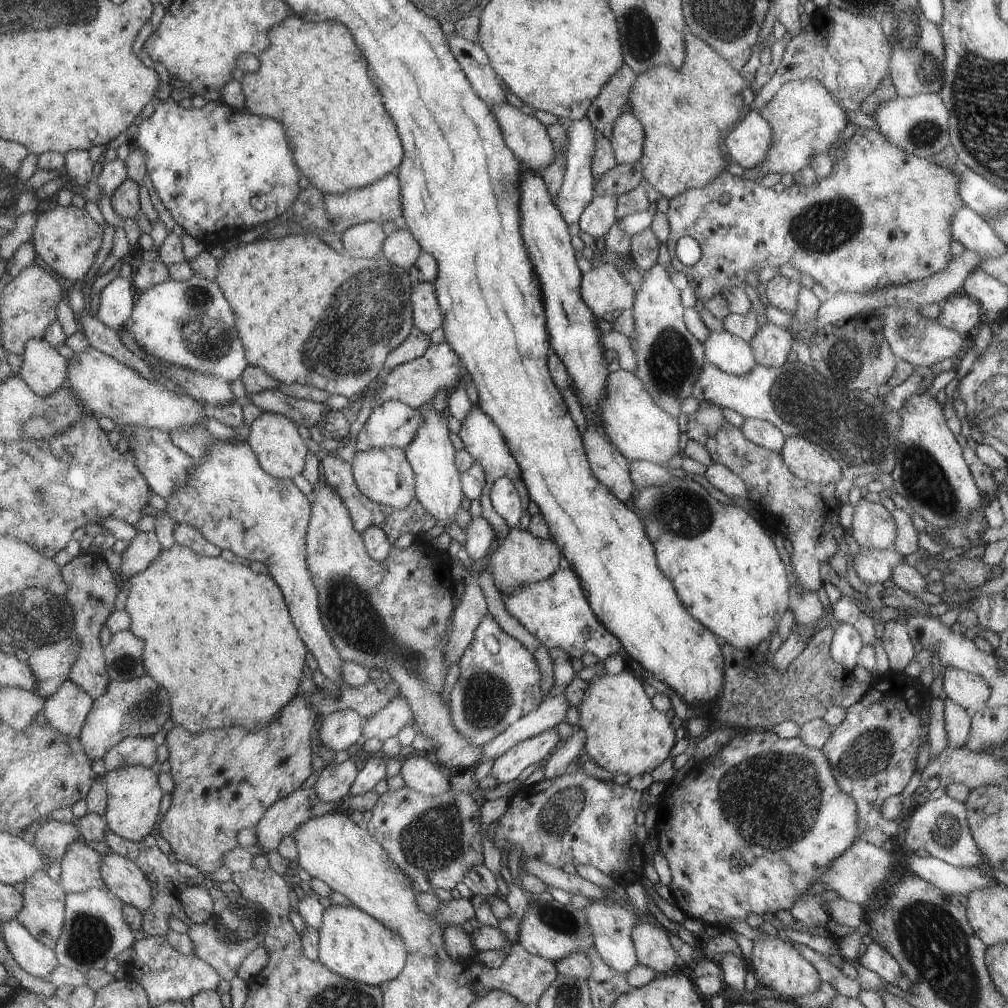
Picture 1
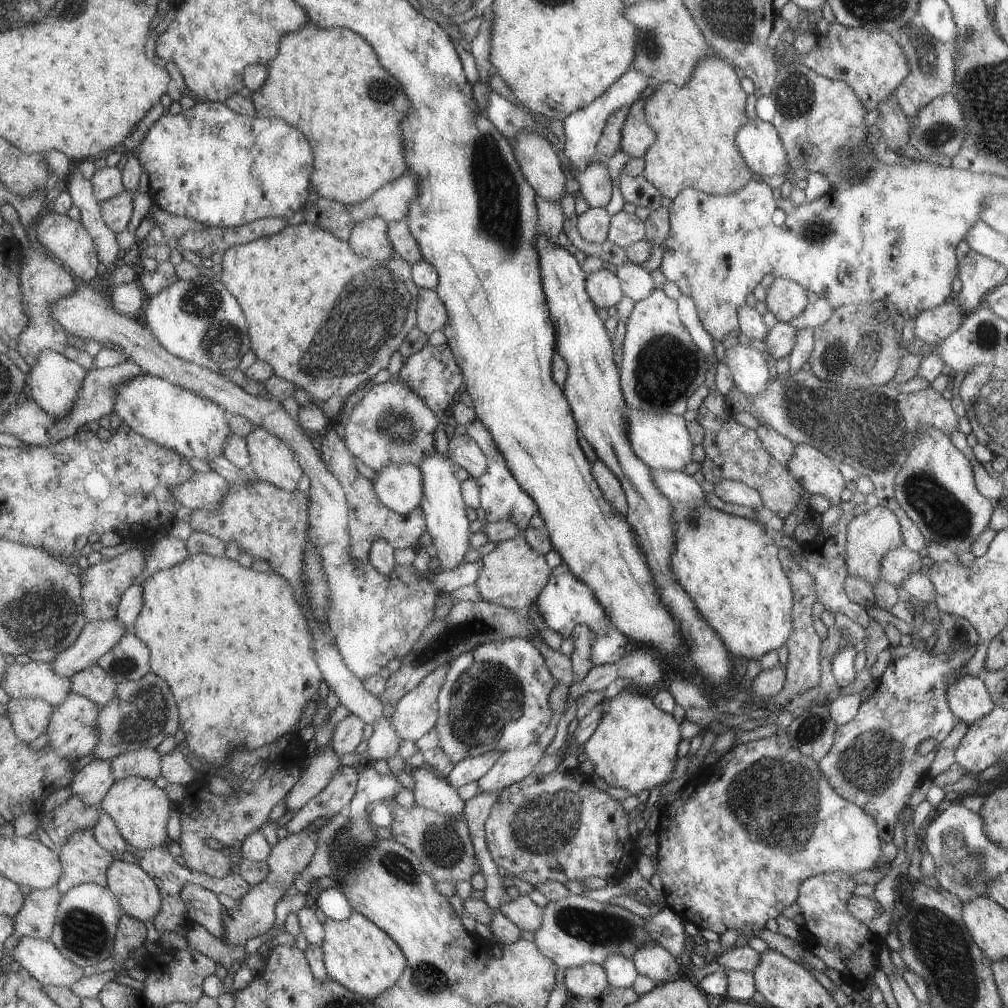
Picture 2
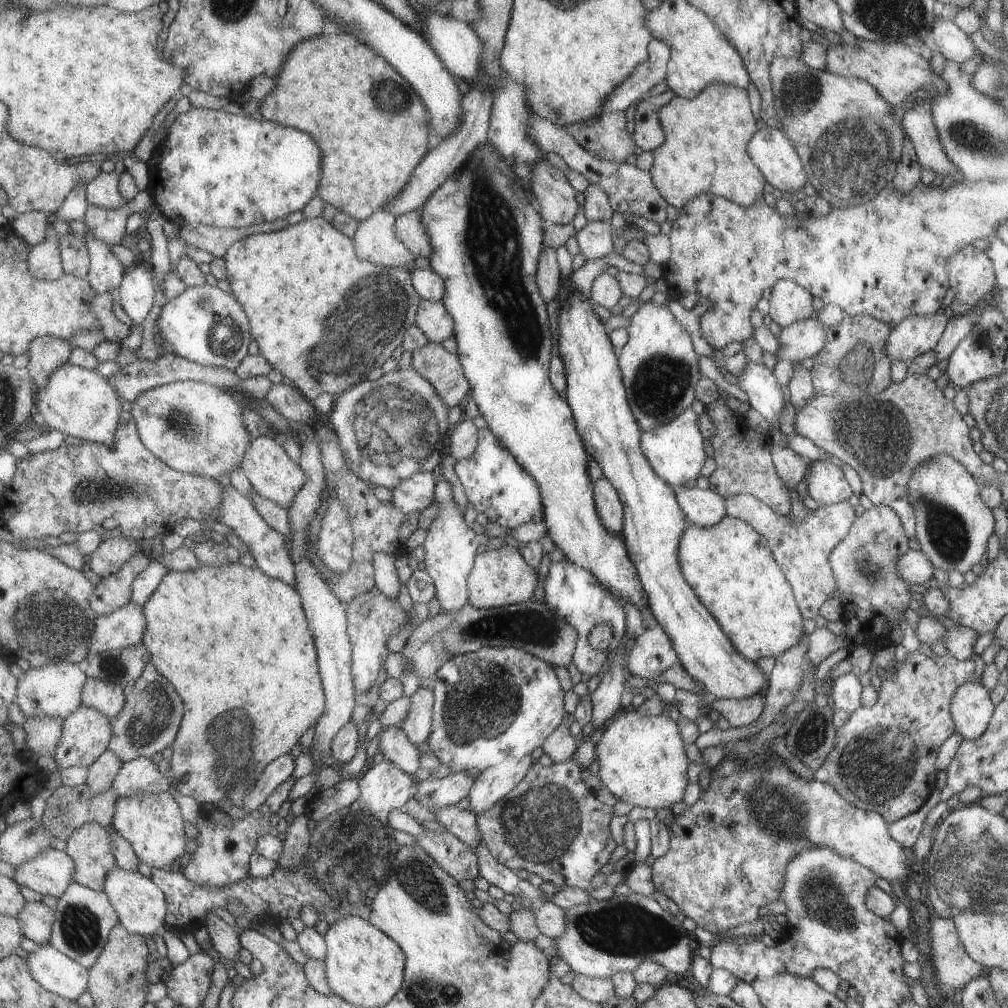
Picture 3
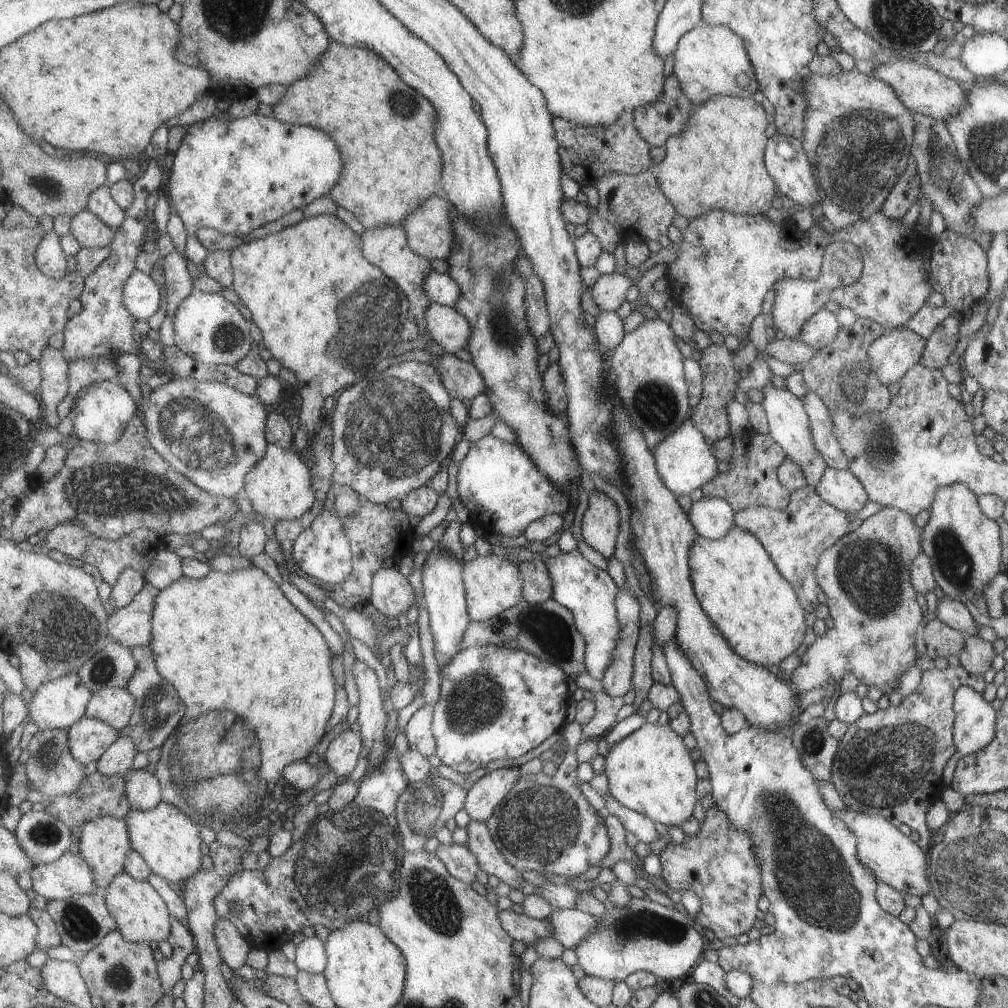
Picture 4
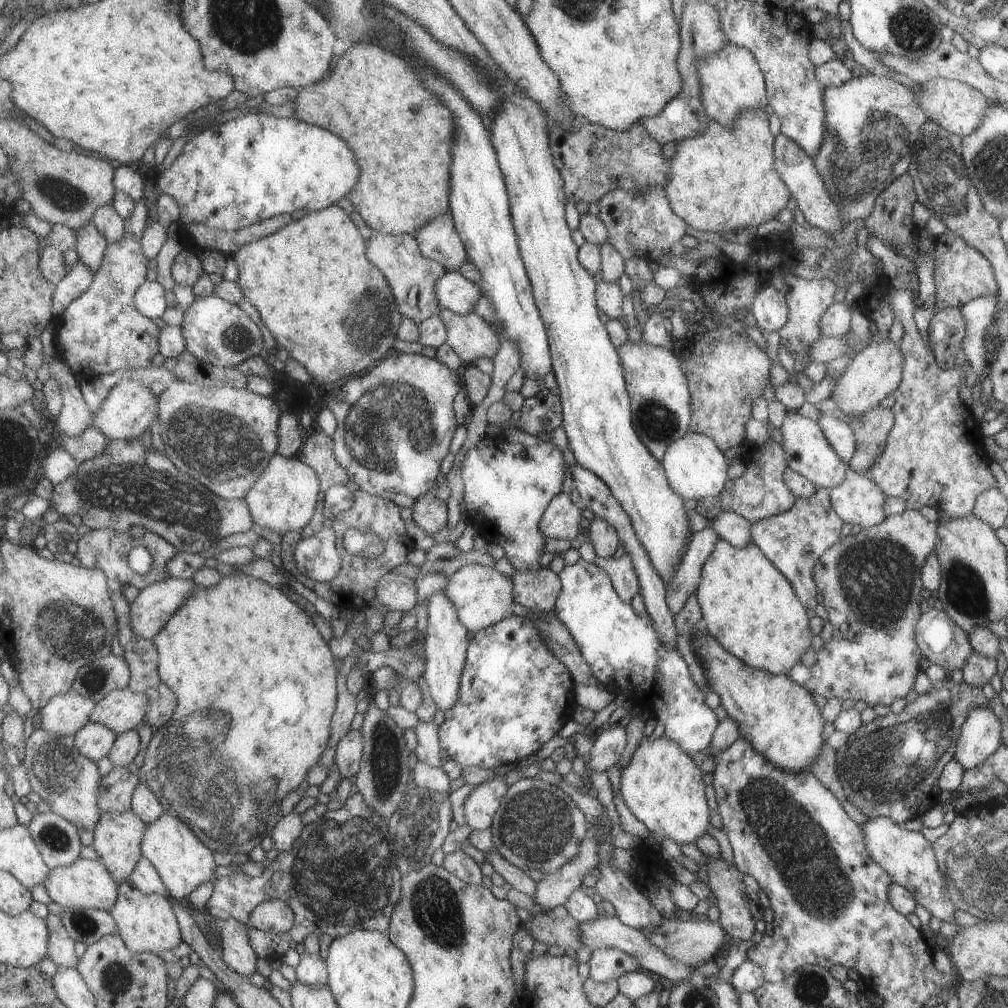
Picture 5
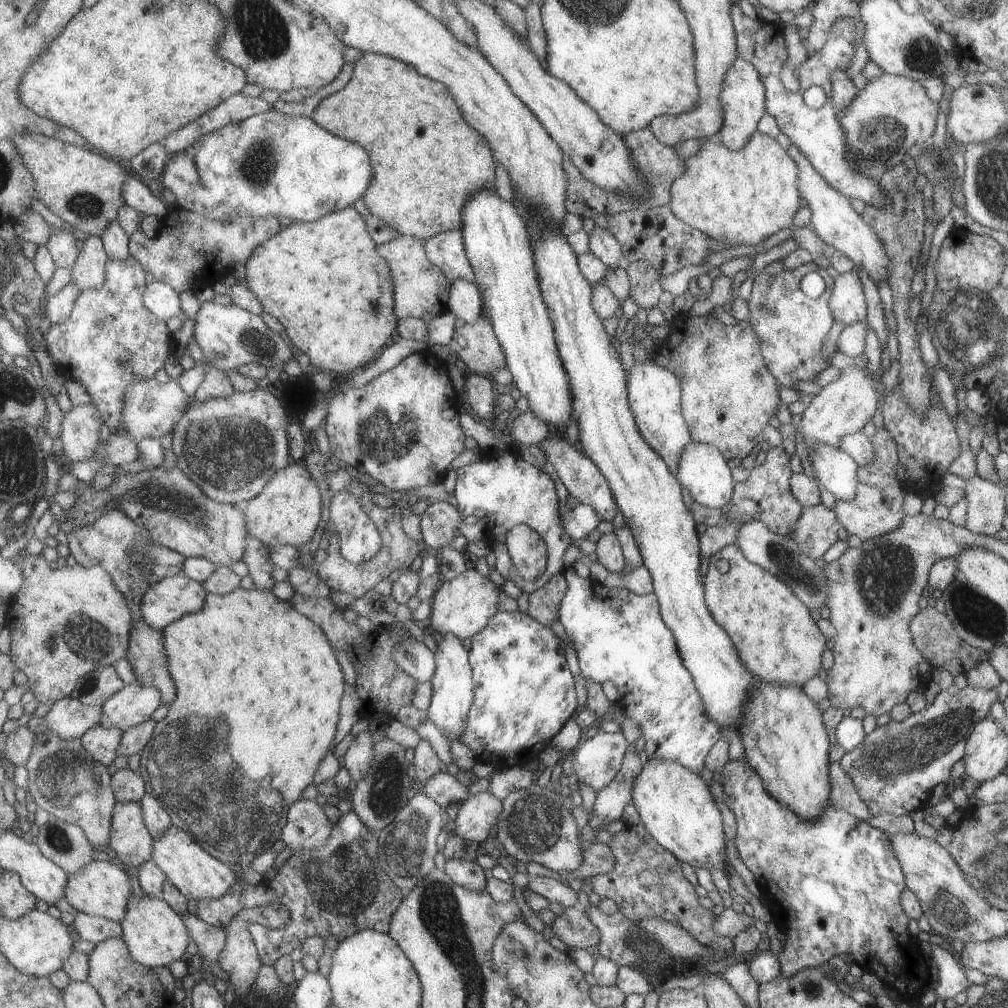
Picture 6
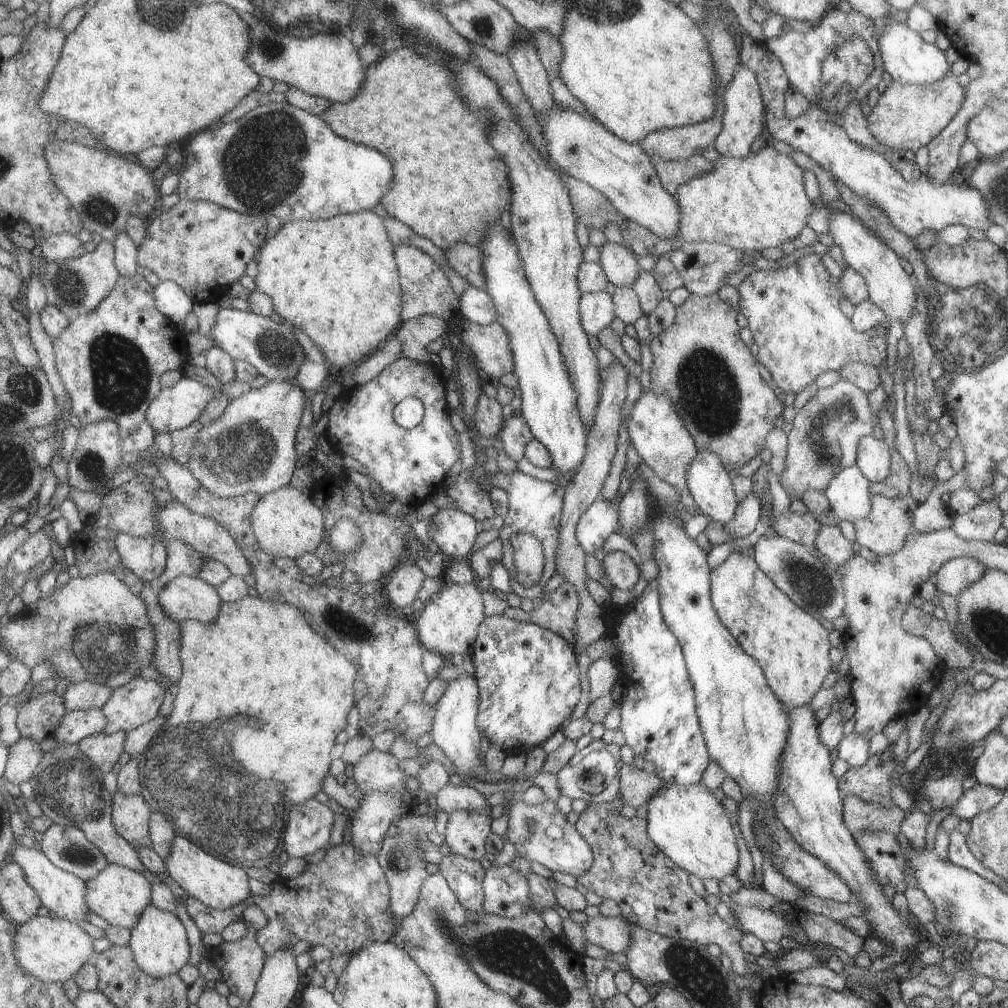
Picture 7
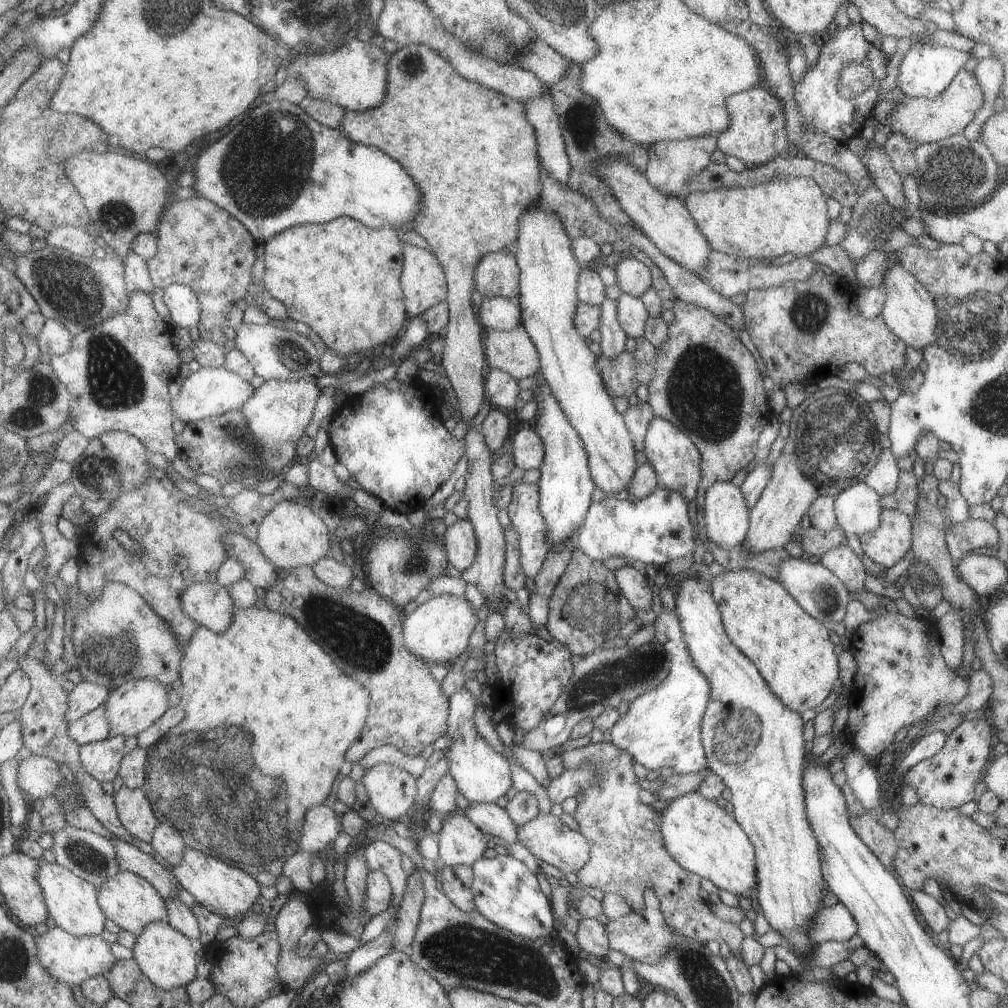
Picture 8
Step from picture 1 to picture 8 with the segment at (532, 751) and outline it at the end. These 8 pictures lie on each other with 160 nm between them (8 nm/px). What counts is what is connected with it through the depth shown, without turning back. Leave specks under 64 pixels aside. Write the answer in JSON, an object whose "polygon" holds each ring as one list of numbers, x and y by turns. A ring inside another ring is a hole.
{"polygon":[[462,811,451,812,442,817,438,832,437,864,445,867,471,866,483,854,487,842,485,836,467,820]]}

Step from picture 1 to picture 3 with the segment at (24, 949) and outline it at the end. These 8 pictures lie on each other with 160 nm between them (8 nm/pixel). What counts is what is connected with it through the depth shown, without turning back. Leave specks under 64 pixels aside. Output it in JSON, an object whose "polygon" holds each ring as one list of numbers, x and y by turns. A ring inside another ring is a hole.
{"polygon":[[50,942,28,953,32,975,43,988,76,1001,87,990,89,969,69,958]]}

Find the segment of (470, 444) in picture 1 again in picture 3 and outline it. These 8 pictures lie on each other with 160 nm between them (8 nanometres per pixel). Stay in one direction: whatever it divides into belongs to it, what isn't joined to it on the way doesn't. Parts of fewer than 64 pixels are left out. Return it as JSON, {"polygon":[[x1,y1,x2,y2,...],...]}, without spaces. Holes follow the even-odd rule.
{"polygon":[[487,426,478,429,473,454,466,461,455,461,453,470,464,488,468,502,478,513,483,514,488,522,511,530,523,523,542,520,543,510,537,484,501,446,501,442]]}

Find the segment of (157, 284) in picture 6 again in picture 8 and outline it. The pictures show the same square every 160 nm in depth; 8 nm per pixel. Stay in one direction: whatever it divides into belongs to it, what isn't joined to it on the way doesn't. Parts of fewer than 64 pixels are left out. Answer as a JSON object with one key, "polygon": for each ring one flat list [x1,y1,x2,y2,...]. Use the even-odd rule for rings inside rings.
{"polygon":[[181,284,169,285,162,296,170,311,171,323,177,327,198,326,202,315,202,304,197,293,190,287]]}

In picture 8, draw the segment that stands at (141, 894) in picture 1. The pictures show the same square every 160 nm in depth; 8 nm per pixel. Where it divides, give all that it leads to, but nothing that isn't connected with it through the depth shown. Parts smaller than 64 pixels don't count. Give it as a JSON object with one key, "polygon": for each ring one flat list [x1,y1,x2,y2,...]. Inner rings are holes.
{"polygon":[[157,921,149,923,145,930,138,936,132,952,137,962,141,965,142,971,160,989,171,990,180,986,187,986,197,976,196,942,189,940,186,934,173,928,171,923]]}

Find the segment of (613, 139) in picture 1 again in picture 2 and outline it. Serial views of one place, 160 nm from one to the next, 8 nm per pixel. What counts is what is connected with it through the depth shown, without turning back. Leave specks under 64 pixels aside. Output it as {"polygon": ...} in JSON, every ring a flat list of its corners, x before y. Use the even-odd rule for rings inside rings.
{"polygon":[[635,99,628,106,627,116,621,127,619,151,625,152,631,159,642,157,656,140,656,134,646,120,644,100]]}

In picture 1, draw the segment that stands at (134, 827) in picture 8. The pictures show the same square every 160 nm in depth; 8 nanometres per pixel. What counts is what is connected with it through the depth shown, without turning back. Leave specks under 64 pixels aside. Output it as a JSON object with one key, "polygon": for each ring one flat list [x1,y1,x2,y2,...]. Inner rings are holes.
{"polygon":[[73,841,61,860,61,883,67,893,84,893,89,889,108,890,102,875,103,856,91,846]]}

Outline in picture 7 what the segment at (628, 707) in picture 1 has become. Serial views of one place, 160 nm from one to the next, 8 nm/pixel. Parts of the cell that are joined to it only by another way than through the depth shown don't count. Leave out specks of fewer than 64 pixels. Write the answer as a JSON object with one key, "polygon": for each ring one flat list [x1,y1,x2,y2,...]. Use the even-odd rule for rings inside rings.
{"polygon":[[700,782,690,785,667,783,645,803,648,836,665,856,701,880,715,878,719,882,723,876,734,874,739,852,733,828,712,790]]}

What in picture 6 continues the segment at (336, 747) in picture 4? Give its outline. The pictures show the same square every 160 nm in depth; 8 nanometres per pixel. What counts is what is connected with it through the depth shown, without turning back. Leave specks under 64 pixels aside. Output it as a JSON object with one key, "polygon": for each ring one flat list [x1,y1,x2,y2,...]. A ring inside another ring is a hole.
{"polygon":[[363,730,356,736,352,736,349,744,344,756,341,757,341,765,349,773,350,779,357,782,366,775,372,759,372,742,369,731]]}

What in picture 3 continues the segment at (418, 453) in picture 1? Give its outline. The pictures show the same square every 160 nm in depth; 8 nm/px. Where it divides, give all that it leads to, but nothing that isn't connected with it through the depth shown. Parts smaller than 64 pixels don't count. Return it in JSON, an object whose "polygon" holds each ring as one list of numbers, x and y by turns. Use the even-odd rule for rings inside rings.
{"polygon":[[440,473,433,474,435,477,435,498,432,503,437,505,435,518,431,520,429,527,422,533,422,544,425,551,424,569,431,577,435,592,434,597,438,600,440,612,453,612,459,610,468,600,467,578,472,570,475,548,484,544,487,537,484,534,475,534,463,520,460,508,455,505,451,497,451,486]]}

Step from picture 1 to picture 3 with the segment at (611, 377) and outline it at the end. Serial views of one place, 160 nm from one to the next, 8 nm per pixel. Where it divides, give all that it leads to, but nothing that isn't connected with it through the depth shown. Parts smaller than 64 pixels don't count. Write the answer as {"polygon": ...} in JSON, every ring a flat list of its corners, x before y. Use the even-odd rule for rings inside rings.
{"polygon":[[691,409,680,412,675,419,668,423,658,424,647,430,641,430,640,448,646,456,648,463,667,484,673,488,683,486,685,482,697,478,697,472,703,466,703,438,696,423,697,417]]}

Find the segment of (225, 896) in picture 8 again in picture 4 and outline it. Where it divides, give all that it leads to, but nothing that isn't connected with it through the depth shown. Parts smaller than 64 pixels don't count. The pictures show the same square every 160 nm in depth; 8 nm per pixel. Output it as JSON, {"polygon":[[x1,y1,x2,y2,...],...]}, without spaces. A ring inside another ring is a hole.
{"polygon":[[161,801,155,808,146,811,132,808,124,819,128,822,132,848,145,857,156,876,165,879,177,891,201,870,203,835,199,833,196,821,178,806]]}

